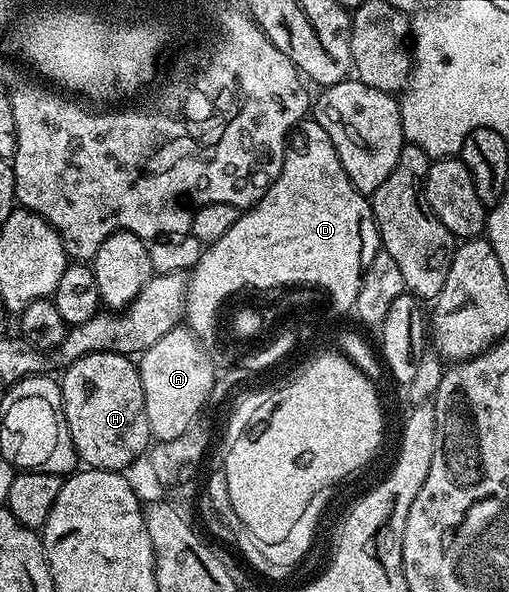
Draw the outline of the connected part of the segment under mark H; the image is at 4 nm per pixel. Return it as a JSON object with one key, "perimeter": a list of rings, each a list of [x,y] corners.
{"perimeter":[[[99,350],[95,354],[85,354],[75,359],[64,368],[65,375],[59,378],[61,406],[65,409],[65,423],[73,447],[77,449],[78,459],[86,467],[95,470],[124,471],[124,466],[131,465],[141,453],[141,457],[146,453],[151,442],[138,363],[132,357],[117,354],[113,350]]]}

